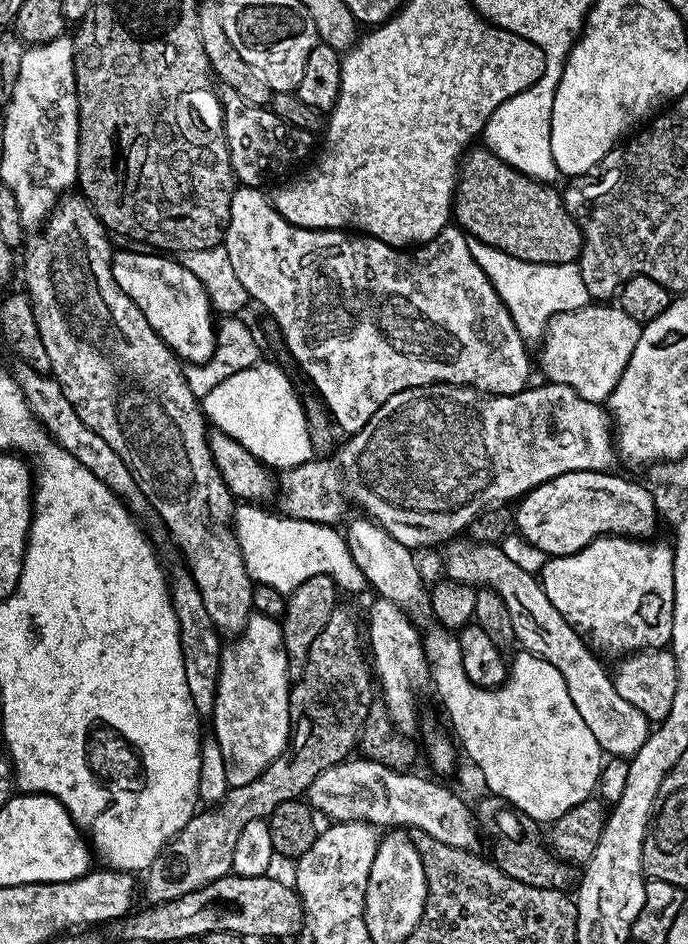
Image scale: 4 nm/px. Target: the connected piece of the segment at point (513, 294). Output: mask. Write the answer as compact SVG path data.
M483 246L473 247L472 253L478 262L478 266L482 266L482 270L490 278L494 290L502 298L510 318L514 318L514 326L525 345L539 345L544 338L544 331L548 328L550 318L554 318L563 312L584 308L590 302L586 282L582 282L582 274L576 264L525 264L524 261L514 258L502 250Z

